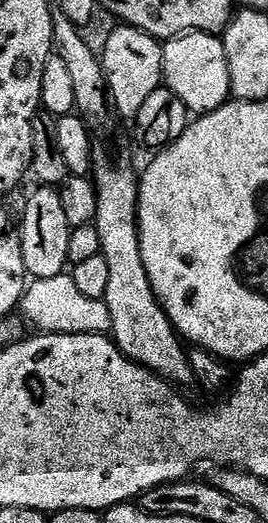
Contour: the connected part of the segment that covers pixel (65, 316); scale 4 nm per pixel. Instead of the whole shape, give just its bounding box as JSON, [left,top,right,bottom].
[21,274,111,334]

